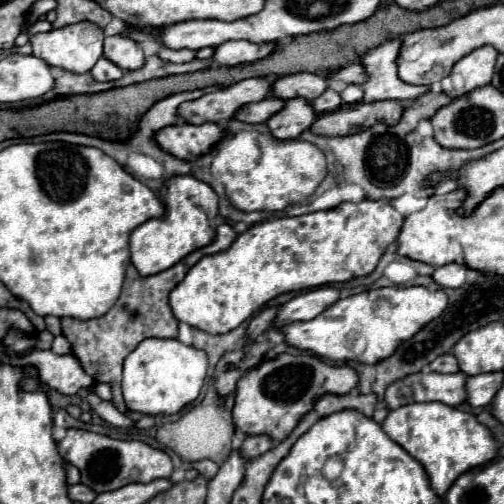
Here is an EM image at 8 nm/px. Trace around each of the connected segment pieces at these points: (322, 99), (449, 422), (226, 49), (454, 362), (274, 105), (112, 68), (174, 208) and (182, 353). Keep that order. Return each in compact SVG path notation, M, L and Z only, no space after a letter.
M326 89L314 103L312 103L312 107L314 107L314 111L316 111L316 115L324 115L324 113L332 113L334 109L338 109L342 105L342 99L340 99L340 95L334 91L334 89Z
M412 403L388 413L382 423L382 431L402 445L416 461L422 463L430 477L432 489L438 497L444 497L450 485L466 471L492 461L498 455L496 441L490 431L476 421L472 413L454 409L444 403Z
M226 41L216 47L212 61L220 67L234 67L234 65L258 61L258 59L270 55L274 49L276 49L276 43L256 45L250 41Z
M450 353L436 357L436 359L428 365L428 369L430 369L430 371L436 371L436 373L458 373L458 371L460 371L460 369L458 369L458 359L456 359L454 355L450 355Z
M268 97L258 103L248 103L236 113L236 119L244 123L266 123L274 113L278 113L278 109L282 109L282 105L286 103L278 97Z
M104 57L94 65L94 69L90 73L96 81L116 81L124 75L124 71L118 65L114 65L112 61L108 61Z
M178 175L166 181L166 197L164 207L166 213L160 219L150 219L136 227L130 235L130 257L132 265L140 275L154 275L170 269L188 253L210 245L214 241L216 229L212 227L212 219L218 215L218 197L216 193L202 181L190 175Z
M144 339L124 361L124 403L142 415L176 415L198 397L206 369L206 353L200 349L182 345L178 339Z

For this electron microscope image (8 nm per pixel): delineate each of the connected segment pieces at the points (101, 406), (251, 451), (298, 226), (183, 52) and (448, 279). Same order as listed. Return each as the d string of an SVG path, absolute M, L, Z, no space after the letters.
M86 391L86 401L90 405L90 409L94 413L98 413L106 423L110 425L116 425L116 427L132 427L132 419L128 419L124 413L120 413L114 403L108 403L108 401L102 401L94 391Z
M252 435L252 437L246 437L242 447L238 449L238 453L242 453L244 459L252 461L254 457L260 457L262 453L270 451L274 447L274 443L266 437L266 435Z
M364 199L360 203L340 203L328 211L316 211L300 217L280 217L252 225L236 237L228 251L202 257L170 293L170 307L178 321L184 321L204 333L222 335L242 325L254 311L270 299L288 293L324 287L330 283L346 283L354 277L370 275L386 249L398 239L404 217L384 201Z
M160 47L158 57L162 57L164 61L170 61L170 63L186 63L186 61L192 61L194 59L194 51L190 51L190 49Z
M448 263L442 267L436 267L436 271L432 273L432 279L440 285L440 287L462 287L464 279L466 279L466 265L458 265L458 263Z

